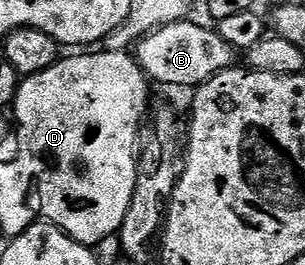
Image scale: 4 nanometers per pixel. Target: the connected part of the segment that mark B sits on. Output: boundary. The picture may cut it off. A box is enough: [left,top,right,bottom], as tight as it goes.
[135,22,234,89]

